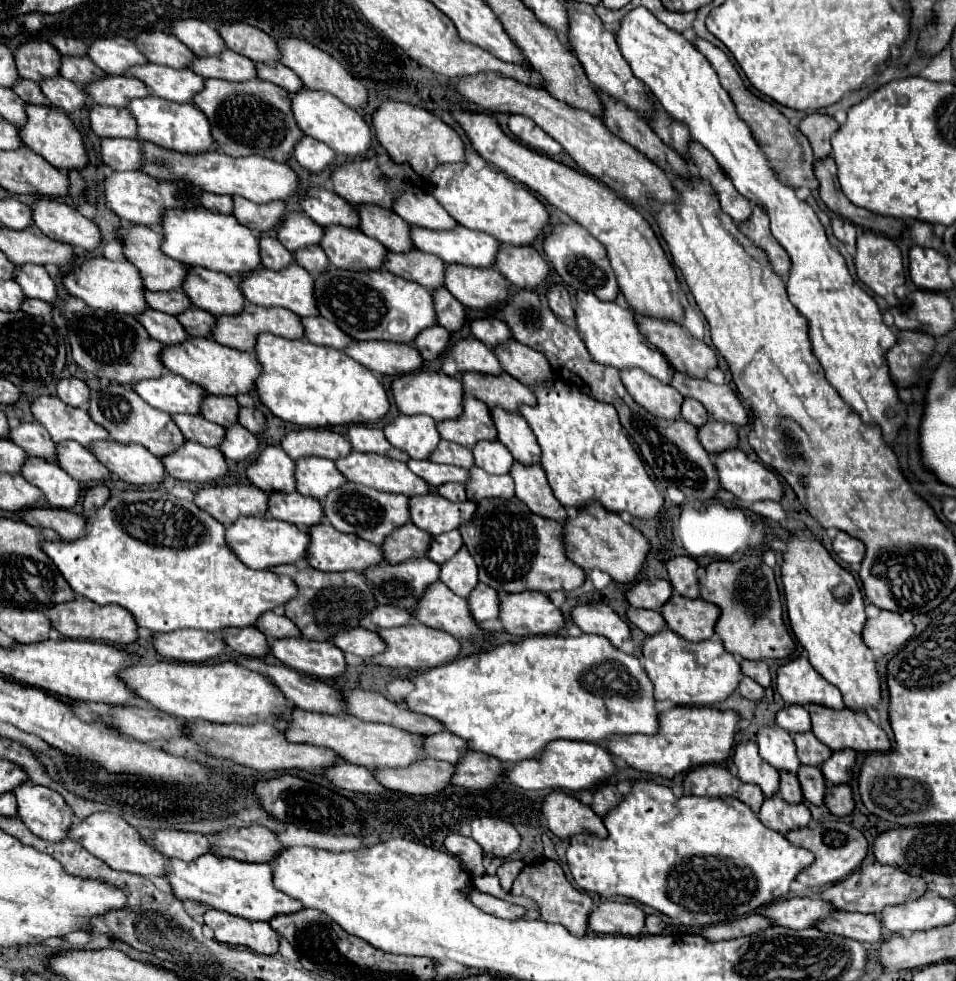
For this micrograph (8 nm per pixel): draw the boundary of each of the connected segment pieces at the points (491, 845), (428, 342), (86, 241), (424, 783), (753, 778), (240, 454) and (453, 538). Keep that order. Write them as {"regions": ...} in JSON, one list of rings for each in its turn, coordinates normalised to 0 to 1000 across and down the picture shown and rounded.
{"regions":[[[[499,834],[493,838],[493,844],[495,856],[505,864],[505,869],[520,875],[535,873],[545,860],[545,852],[537,840],[520,834]]],[[[453,332],[436,343],[434,353],[438,355],[445,367],[455,367],[470,355],[470,349],[472,349],[472,340],[461,332]]],[[[41,204],[35,212],[35,226],[60,247],[83,251],[93,257],[106,251],[106,236],[101,228],[89,222],[81,212],[66,206]]],[[[445,773],[445,777],[436,777],[428,783],[394,783],[390,787],[392,793],[407,805],[445,811],[457,809],[457,805],[465,805],[465,801],[472,799],[474,779]]],[[[790,756],[771,758],[769,769],[767,769],[767,777],[773,785],[775,797],[792,799],[798,805],[800,813],[806,813],[813,809],[815,799],[817,799],[817,789],[813,785],[809,785],[809,781],[798,777]]],[[[242,434],[235,440],[235,451],[231,453],[231,461],[237,469],[254,471],[263,465],[267,465],[273,459],[271,449],[267,442],[260,442],[254,434]]],[[[480,540],[461,544],[453,550],[453,555],[449,559],[449,569],[457,575],[468,573],[470,569],[474,569],[474,565],[478,565],[478,561],[482,561],[482,557],[484,557],[484,548],[482,548]]]]}

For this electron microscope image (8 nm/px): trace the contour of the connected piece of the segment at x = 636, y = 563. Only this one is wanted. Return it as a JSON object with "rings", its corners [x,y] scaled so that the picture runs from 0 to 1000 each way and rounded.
{"rings":[[[620,512],[610,518],[604,528],[591,532],[591,555],[595,557],[595,569],[610,581],[635,583],[643,593],[662,595],[666,587],[675,581],[677,565],[681,561],[679,550],[664,540],[660,534],[652,532],[647,524],[635,522],[629,514]]]}

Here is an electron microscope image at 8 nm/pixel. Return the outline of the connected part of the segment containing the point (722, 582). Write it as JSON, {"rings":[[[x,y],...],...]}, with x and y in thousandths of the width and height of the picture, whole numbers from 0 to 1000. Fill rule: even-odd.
{"rings":[[[779,567],[773,573],[752,571],[742,575],[737,587],[733,587],[733,610],[754,620],[748,644],[760,665],[773,667],[779,673],[819,673],[832,667],[832,654],[819,634],[811,585],[794,567]]]}

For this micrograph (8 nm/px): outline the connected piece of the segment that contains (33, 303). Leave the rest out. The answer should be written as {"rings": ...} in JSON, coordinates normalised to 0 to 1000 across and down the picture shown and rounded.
{"rings":[[[28,304],[22,314],[24,314],[24,318],[28,318],[32,322],[43,322],[43,324],[53,322],[53,318],[55,318],[53,310],[49,310],[45,306],[35,306],[35,304]]]}

